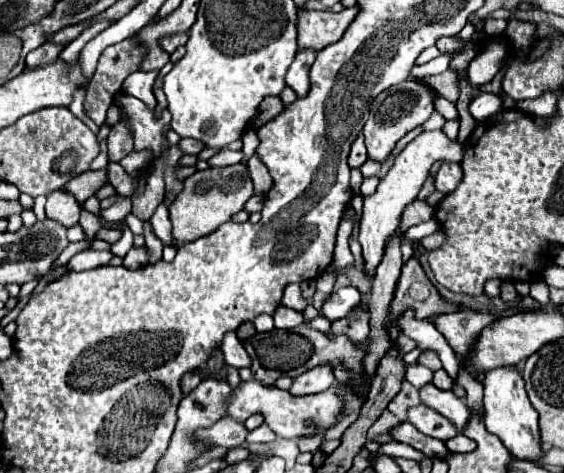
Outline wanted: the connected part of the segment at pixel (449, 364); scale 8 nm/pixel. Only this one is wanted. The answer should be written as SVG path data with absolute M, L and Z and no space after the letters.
M402 318L402 334L410 336L417 346L414 350L407 353L403 360L407 364L414 364L426 348L434 350L440 360L442 360L442 368L448 372L448 376L452 378L454 386L452 392L458 398L464 398L464 388L456 382L458 378L458 360L454 358L454 352L450 350L450 344L446 342L446 338L442 338L442 334L436 330L436 326L428 324L426 320L416 320L416 318Z

